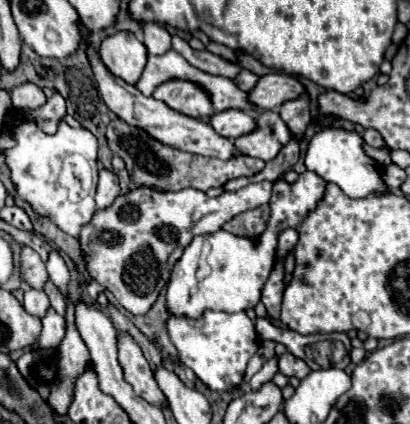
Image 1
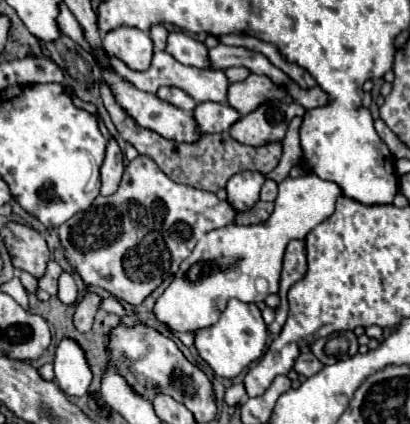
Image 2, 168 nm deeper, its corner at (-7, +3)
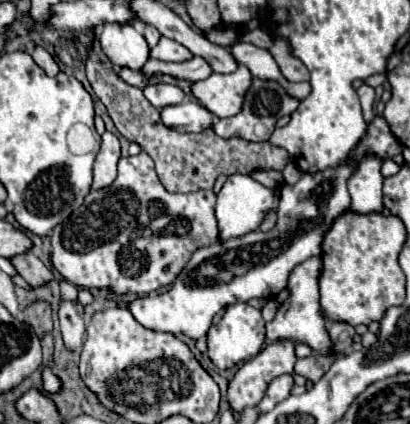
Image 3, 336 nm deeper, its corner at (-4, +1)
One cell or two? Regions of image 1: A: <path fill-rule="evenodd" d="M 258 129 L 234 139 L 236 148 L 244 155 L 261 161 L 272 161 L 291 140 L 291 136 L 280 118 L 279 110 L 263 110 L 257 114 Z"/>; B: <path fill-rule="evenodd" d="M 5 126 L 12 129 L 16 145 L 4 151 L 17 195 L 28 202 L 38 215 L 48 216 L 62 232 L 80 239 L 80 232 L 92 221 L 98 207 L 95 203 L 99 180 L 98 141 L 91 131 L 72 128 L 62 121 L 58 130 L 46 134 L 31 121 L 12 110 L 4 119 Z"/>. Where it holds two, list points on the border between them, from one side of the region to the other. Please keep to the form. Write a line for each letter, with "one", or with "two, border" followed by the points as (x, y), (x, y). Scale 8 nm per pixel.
A: one
B: one

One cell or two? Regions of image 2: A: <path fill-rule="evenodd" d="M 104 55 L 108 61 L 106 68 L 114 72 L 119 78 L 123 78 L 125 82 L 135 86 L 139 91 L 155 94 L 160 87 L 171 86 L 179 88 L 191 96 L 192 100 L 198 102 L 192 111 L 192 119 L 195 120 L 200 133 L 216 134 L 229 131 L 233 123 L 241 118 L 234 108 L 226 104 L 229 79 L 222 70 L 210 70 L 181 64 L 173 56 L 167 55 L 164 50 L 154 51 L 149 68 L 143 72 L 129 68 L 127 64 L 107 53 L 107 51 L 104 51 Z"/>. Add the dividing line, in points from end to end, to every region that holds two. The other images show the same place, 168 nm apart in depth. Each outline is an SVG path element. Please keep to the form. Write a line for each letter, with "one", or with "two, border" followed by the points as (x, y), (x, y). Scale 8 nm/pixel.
A: two, border (198, 103), (207, 100), (225, 103)

